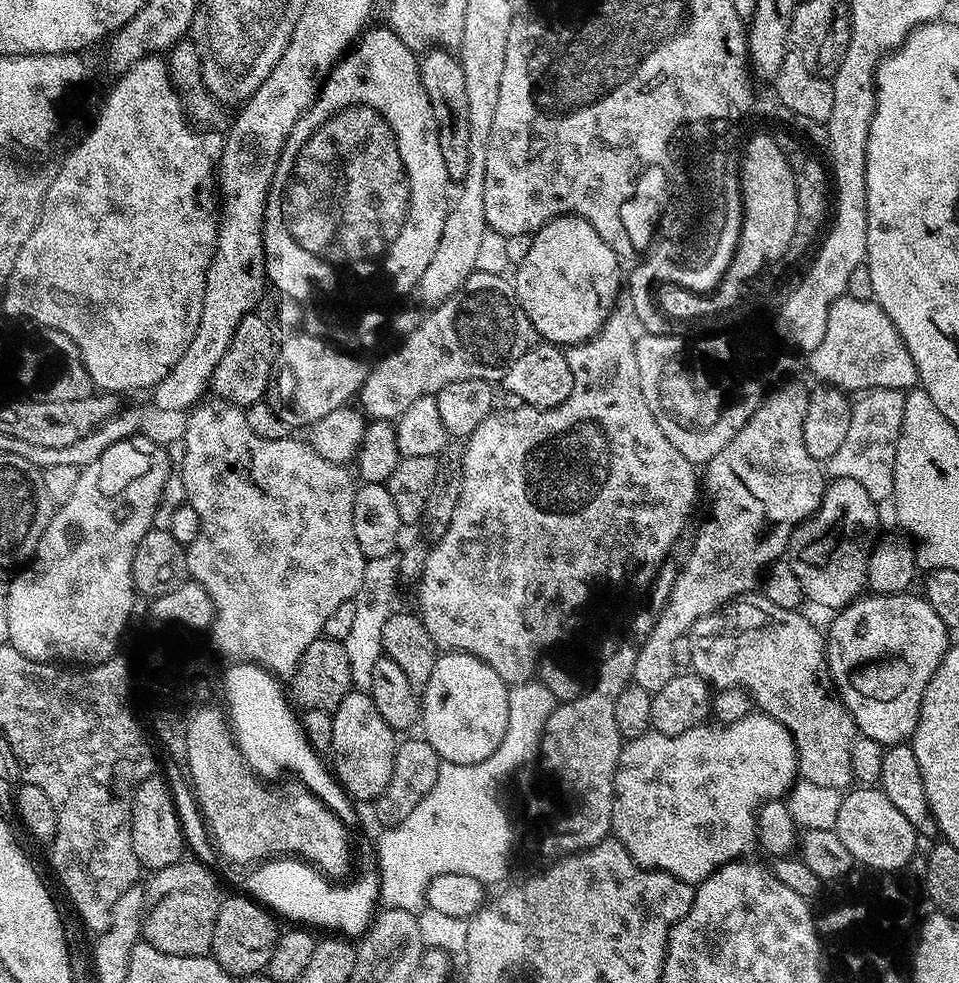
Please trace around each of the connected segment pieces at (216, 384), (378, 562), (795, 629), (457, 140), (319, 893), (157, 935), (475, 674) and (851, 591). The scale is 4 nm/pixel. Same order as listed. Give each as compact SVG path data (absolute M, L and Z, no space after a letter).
M249 314L240 319L230 338L230 344L226 346L226 352L222 354L222 362L214 366L214 374L210 381L211 395L229 404L247 406L264 400L268 391L276 348L267 322L256 315Z
M395 555L383 556L368 560L362 574L362 584L358 586L351 602L354 606L354 622L350 625L350 634L342 641L346 650L346 658L350 662L352 682L357 689L367 690L370 686L370 670L374 670L374 662L380 657L382 625L394 610L392 604L392 583L397 583L400 561Z
M759 591L747 592L729 600L717 612L698 618L688 631L686 653L692 659L691 671L708 681L713 689L745 688L759 711L788 728L796 743L796 767L803 779L844 790L853 783L850 746L858 735L856 723L839 695L834 694L832 677L828 675L825 633L821 629L819 632L802 613L795 608L774 606Z
M439 46L429 47L419 57L418 63L422 90L426 90L430 110L434 110L434 122L438 130L438 146L442 149L442 160L446 165L446 172L451 181L459 182L466 174L470 155L470 118L462 66L451 51Z
M277 857L255 865L244 884L247 895L257 903L263 904L265 908L279 917L286 917L291 923L299 924L308 928L326 928L325 931L342 935L346 938L361 937L372 923L380 896L380 873L377 869L364 870L360 876L348 884L332 881L329 877L322 875L312 865L299 858Z
M181 858L176 864L151 873L144 889L144 917L140 920L143 943L166 954L207 956L212 951L214 922L220 909L222 891L212 872L196 860Z
M444 652L437 655L430 682L426 682L419 697L418 720L421 725L424 723L423 739L434 746L441 761L446 764L477 764L490 758L490 754L498 750L502 738L506 738L506 726L510 718L508 690L509 685L504 684L502 678L498 678L498 674L494 674L494 670L490 670L490 666L486 666L486 662L482 662L477 656L465 652Z
M835 478L825 487L824 497L816 508L816 513L809 516L794 530L788 543L786 559L788 565L798 574L798 582L802 582L802 590L809 601L813 600L820 608L839 610L851 604L865 591L865 572L867 570L870 546L878 539L876 532L877 501L866 494L866 489L854 482L854 478Z

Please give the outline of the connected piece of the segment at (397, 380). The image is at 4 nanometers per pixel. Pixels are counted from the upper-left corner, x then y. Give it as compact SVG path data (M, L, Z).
M472 271L456 293L429 312L432 313L429 316L427 313L389 356L381 355L373 363L358 393L358 408L365 417L395 421L414 398L431 396L450 382L462 382L466 378L503 381L511 364L538 340L507 275Z

